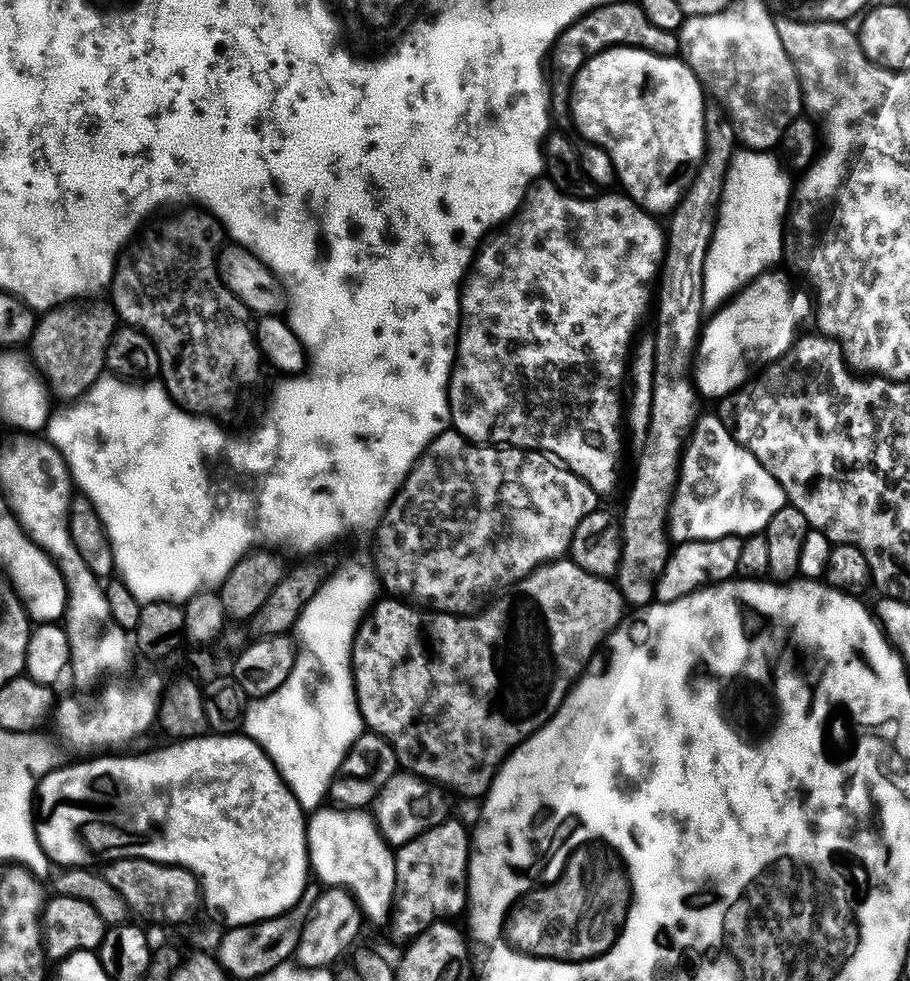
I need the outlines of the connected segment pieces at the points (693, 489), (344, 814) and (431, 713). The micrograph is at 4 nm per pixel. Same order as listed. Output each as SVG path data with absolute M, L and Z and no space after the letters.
M719 415L712 416L706 434L700 432L702 418L695 421L683 449L679 480L668 506L670 536L677 545L697 538L749 538L755 532L763 533L774 514L789 507L788 496L774 474L741 446Z
M328 806L311 813L308 820L308 863L315 879L324 886L326 878L342 878L342 882L370 882L370 898L380 898L380 886L376 884L372 866L375 828L375 819L364 810L337 810Z
M561 558L535 568L496 599L491 601L493 604L485 612L472 616L473 614L425 614L403 599L384 598L361 621L360 628L356 631L356 640L352 643L352 677L356 680L356 697L367 731L377 732L392 743L396 757L400 760L400 767L405 773L419 776L432 786L441 784L442 787L449 788L460 796L469 796L472 800L478 799L477 801L487 797L497 774L500 773L500 768L513 750L530 739L539 728L543 728L555 716L572 691L573 684L584 675L593 656L626 619L626 611L624 612L626 601L619 587L611 579L582 570L568 558Z

